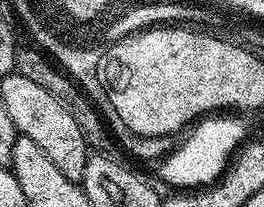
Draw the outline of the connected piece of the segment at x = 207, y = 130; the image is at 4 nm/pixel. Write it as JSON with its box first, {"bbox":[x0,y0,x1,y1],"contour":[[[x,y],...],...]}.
{"bbox":[159,113,248,190],"contour":[[[214,113],[200,119],[181,139],[177,148],[160,162],[159,175],[171,189],[196,190],[212,186],[220,179],[237,148],[248,138],[244,116],[235,113]]]}

